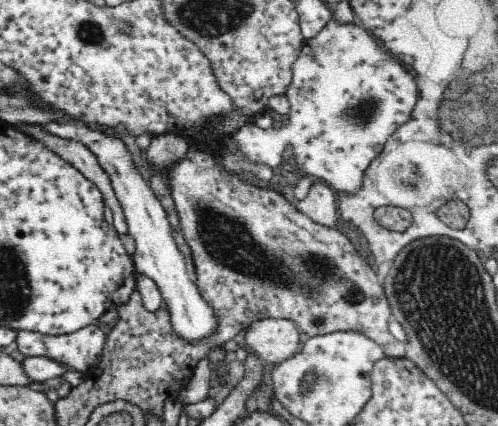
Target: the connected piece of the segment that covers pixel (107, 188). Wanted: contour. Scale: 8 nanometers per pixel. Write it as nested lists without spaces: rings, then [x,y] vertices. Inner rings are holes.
[[[19,123],[17,128],[26,133],[28,137],[43,142],[46,148],[56,153],[66,163],[74,166],[83,176],[86,176],[86,179],[92,180],[103,194],[105,207],[110,208],[114,214],[114,224],[118,234],[128,233],[127,220],[123,214],[123,207],[114,192],[110,174],[103,169],[94,152],[76,140],[46,136],[39,130],[38,124]]]

